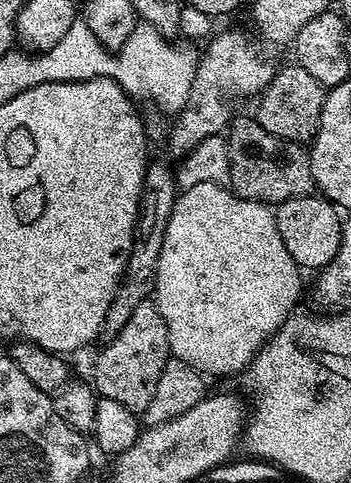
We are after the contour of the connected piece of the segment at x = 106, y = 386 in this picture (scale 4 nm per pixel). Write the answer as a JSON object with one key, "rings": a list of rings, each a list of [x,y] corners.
{"rings":[[[151,300],[137,304],[137,308],[133,308],[133,316],[129,316],[129,324],[125,324],[125,328],[121,328],[121,332],[110,341],[95,358],[93,389],[96,395],[117,400],[117,404],[125,404],[125,408],[133,412],[149,408],[157,376],[161,376],[165,364],[172,357],[169,332],[159,307]]]}

